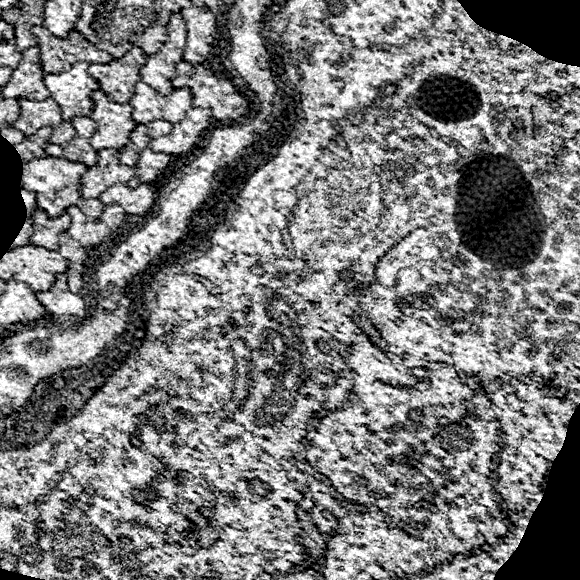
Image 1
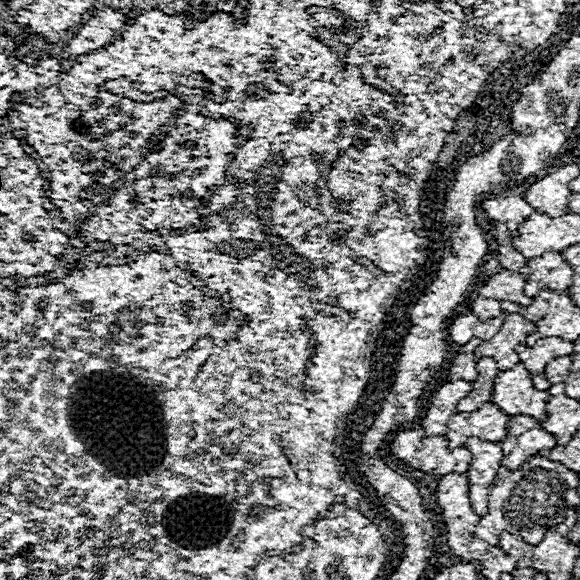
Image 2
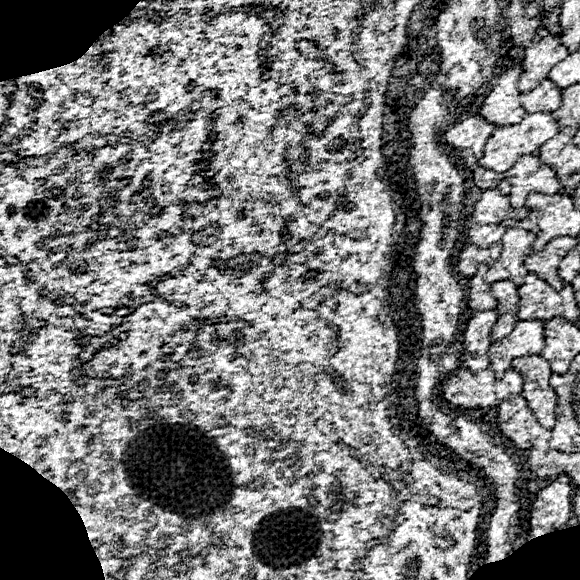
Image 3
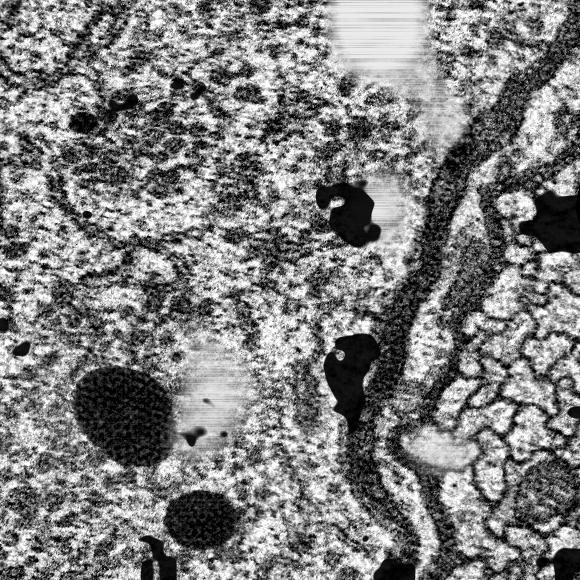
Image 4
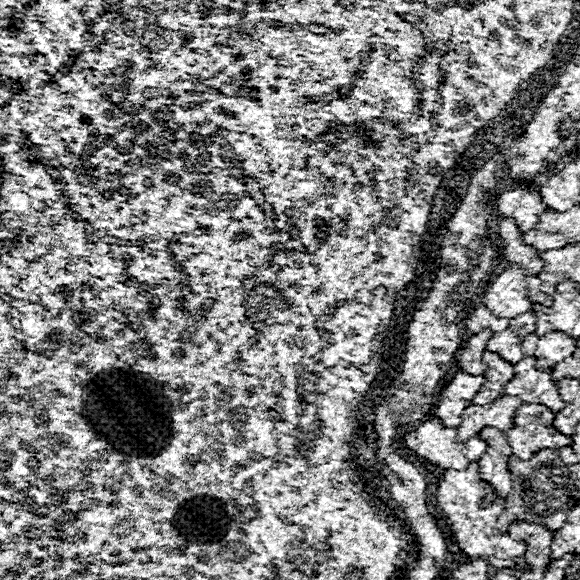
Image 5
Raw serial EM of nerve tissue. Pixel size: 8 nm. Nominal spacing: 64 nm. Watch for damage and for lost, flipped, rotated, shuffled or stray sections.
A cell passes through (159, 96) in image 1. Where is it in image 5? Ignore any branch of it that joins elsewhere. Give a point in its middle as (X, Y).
(499, 414)

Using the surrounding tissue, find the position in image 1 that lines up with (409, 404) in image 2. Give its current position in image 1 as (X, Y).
(210, 146)

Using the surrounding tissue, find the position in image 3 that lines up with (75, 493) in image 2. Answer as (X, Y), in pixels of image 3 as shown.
(161, 556)

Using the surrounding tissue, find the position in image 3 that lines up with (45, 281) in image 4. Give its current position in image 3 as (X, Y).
(58, 369)

